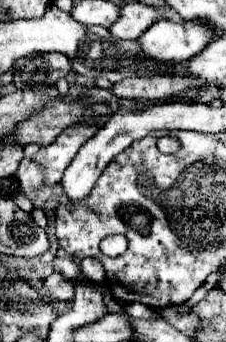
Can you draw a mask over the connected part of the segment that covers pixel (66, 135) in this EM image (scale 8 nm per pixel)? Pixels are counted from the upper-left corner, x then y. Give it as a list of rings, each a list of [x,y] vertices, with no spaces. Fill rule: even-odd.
[[[78,123],[74,127],[68,127],[68,129],[64,129],[60,133],[60,137],[52,145],[44,147],[42,151],[38,151],[32,157],[34,161],[38,161],[38,163],[42,163],[46,167],[46,183],[48,185],[54,185],[54,183],[58,183],[62,179],[62,173],[66,171],[66,167],[70,165],[70,161],[74,159],[74,155],[82,147],[82,143],[86,139],[90,139],[98,131],[98,127],[100,127],[98,123],[94,123],[94,125]]]

